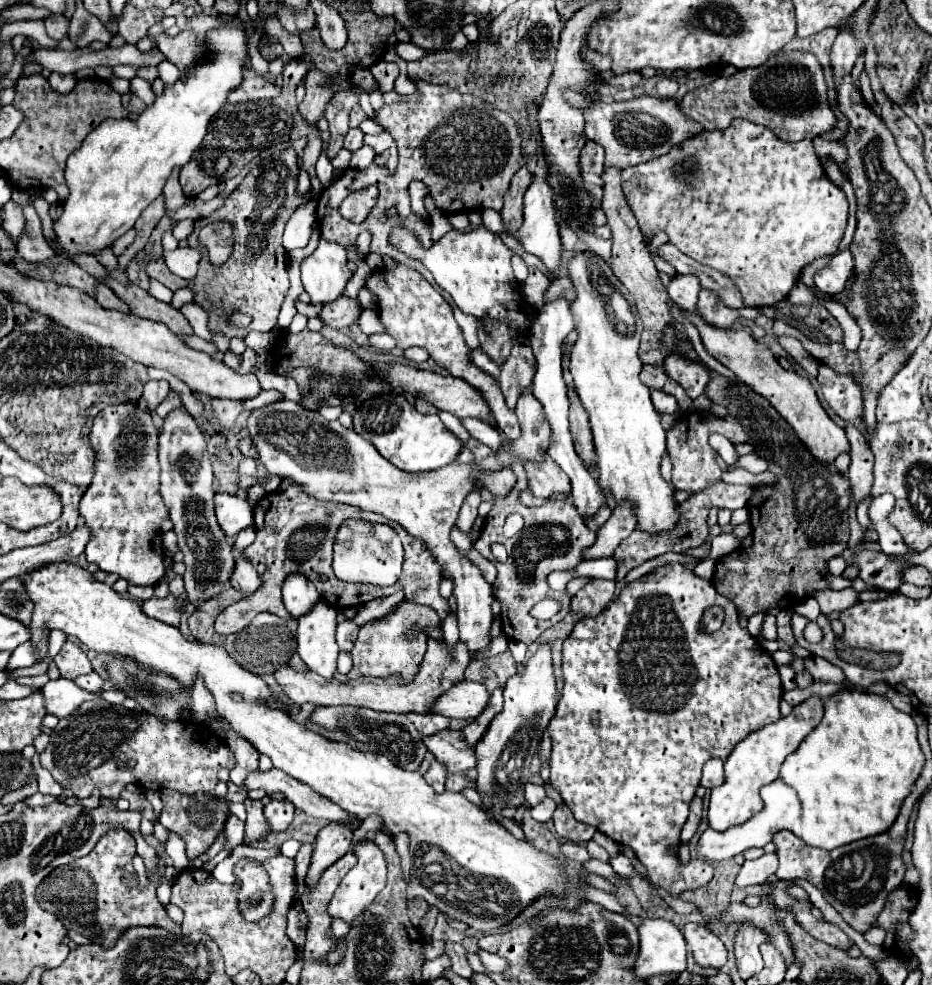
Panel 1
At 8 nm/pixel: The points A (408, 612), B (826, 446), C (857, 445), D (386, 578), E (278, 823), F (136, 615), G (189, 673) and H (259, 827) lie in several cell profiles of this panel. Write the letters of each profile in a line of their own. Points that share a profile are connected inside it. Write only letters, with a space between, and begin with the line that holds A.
A
B
C
D
E
F G
H

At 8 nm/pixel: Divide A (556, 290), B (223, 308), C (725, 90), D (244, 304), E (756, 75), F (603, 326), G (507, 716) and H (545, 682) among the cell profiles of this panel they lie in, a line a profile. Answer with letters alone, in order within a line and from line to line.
A
B D
C E
F
G H

